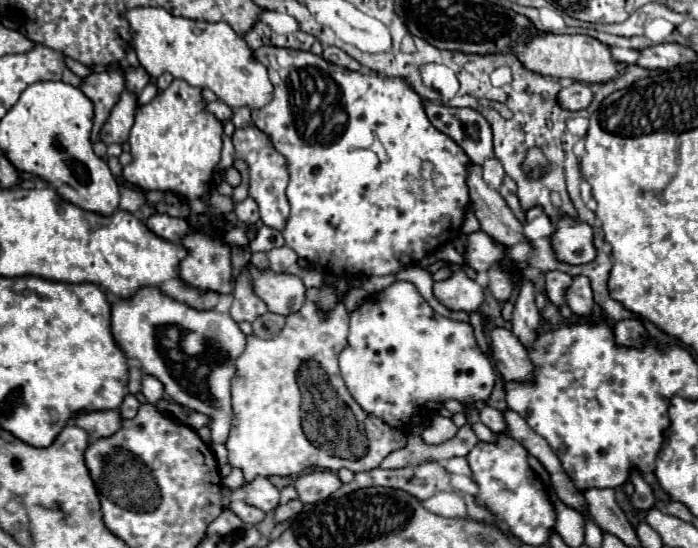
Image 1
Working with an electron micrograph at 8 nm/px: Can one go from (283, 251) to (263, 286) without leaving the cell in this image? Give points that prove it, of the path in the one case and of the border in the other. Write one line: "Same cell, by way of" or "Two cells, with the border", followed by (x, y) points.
Two cells, with the border (269, 267), (272, 270), (274, 270), (274, 272), (299, 275)

